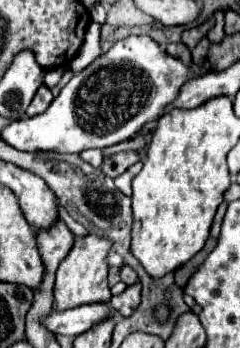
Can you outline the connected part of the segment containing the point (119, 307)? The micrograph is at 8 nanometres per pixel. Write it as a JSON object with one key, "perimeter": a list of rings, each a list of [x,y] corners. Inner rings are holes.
{"perimeter":[[[135,283],[135,285],[127,287],[121,295],[115,295],[115,297],[111,299],[111,307],[113,307],[121,317],[129,317],[129,315],[137,309],[139,301],[141,301],[141,287],[139,287],[139,283]]]}

